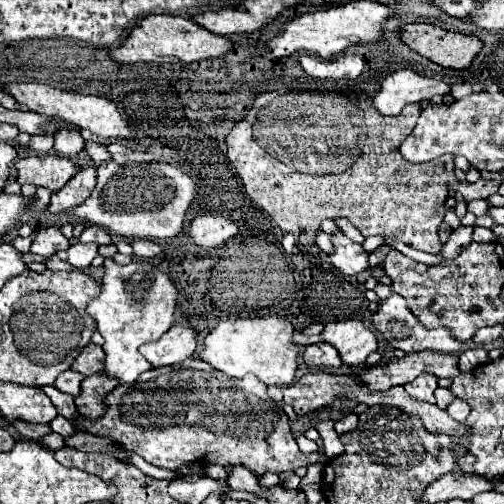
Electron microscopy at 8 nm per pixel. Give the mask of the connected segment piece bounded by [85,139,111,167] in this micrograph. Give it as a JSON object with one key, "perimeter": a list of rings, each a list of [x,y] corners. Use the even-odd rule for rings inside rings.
{"perimeter":[[[91,139],[87,141],[85,151],[87,151],[89,157],[95,161],[95,167],[99,167],[99,165],[103,165],[103,163],[107,163],[107,161],[111,159],[111,155],[107,153],[107,147],[105,147],[105,145],[99,145],[99,143],[93,143]]]}

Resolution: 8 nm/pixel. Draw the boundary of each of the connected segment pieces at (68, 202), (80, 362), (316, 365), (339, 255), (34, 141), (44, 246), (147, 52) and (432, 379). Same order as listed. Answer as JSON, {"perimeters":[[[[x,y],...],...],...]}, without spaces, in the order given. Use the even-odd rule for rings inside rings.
{"perimeters":[[[[93,167],[77,171],[59,193],[51,195],[47,211],[55,215],[55,213],[63,213],[63,211],[69,211],[71,207],[81,205],[95,189],[95,179],[97,179],[97,171]]],[[[89,343],[81,355],[75,359],[75,363],[71,365],[71,371],[77,371],[81,375],[95,375],[101,373],[105,369],[105,353],[101,347]]],[[[319,343],[319,345],[309,345],[303,349],[303,361],[311,369],[331,369],[331,367],[341,367],[343,361],[335,347],[329,343]]],[[[341,231],[331,235],[331,243],[333,243],[333,253],[329,253],[329,261],[339,273],[357,275],[369,267],[367,265],[369,255],[363,251],[363,247],[347,239]]],[[[41,133],[41,135],[33,135],[29,141],[29,147],[33,151],[39,153],[49,153],[53,149],[53,133]]],[[[45,227],[39,229],[33,243],[31,243],[31,253],[37,253],[41,257],[51,257],[57,251],[67,251],[71,245],[67,237],[57,229],[57,227]]],[[[147,15],[143,17],[135,29],[131,31],[131,35],[127,37],[125,43],[121,43],[117,49],[113,49],[109,55],[115,63],[139,63],[139,61],[161,61],[161,63],[193,63],[193,61],[203,61],[203,59],[211,59],[211,57],[221,57],[231,49],[231,41],[227,37],[221,35],[211,35],[211,31],[199,27],[197,23],[193,23],[191,19],[185,17],[173,17],[173,15]]],[[[419,375],[419,379],[411,381],[405,385],[405,391],[419,399],[419,401],[427,401],[427,403],[435,403],[435,389],[437,389],[437,377],[435,375]]]]}

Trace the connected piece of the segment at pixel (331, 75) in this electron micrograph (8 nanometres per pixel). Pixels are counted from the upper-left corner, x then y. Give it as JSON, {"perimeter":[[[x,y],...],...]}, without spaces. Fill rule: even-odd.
{"perimeter":[[[301,55],[299,65],[307,75],[317,79],[357,79],[363,73],[365,61],[359,55],[341,55],[335,59]]]}

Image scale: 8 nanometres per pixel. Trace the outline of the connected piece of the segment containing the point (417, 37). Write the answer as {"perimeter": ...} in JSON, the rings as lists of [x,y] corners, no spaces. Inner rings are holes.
{"perimeter":[[[427,23],[403,25],[399,29],[399,37],[411,51],[449,69],[469,67],[471,59],[483,47],[483,43],[477,37],[445,31],[437,25]]]}

